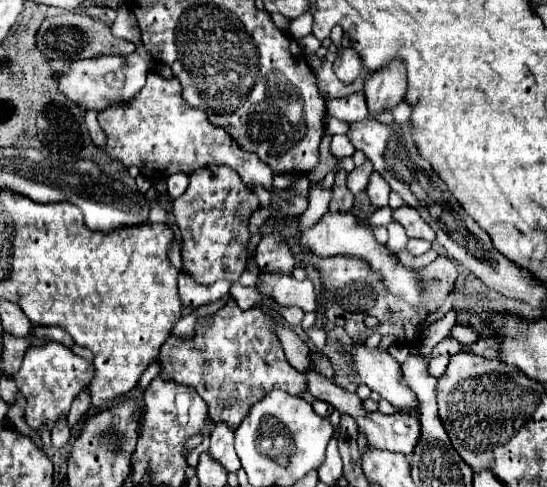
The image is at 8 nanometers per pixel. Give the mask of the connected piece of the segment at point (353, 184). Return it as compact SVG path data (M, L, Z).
M366 160L362 166L354 168L352 172L348 173L348 190L352 194L362 194L366 192L366 186L368 186L368 178L370 174L374 172L374 166L370 160Z

